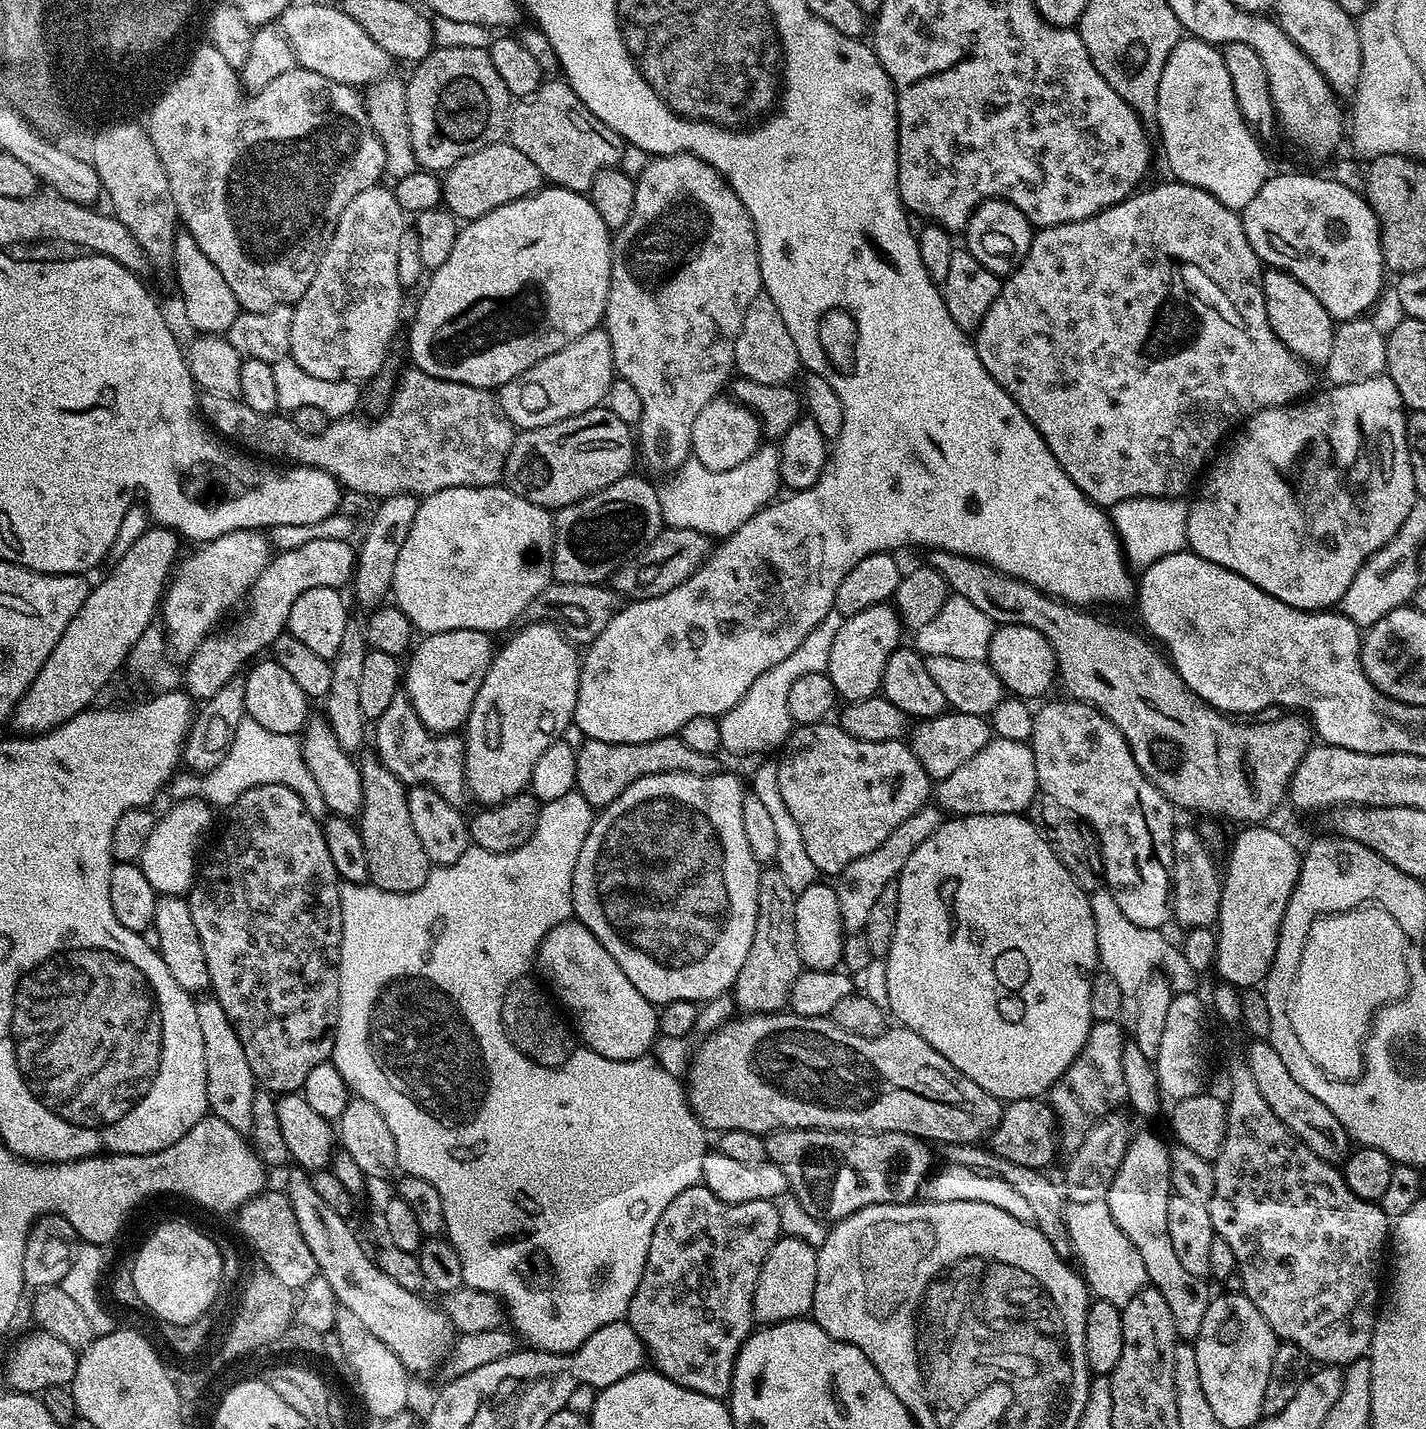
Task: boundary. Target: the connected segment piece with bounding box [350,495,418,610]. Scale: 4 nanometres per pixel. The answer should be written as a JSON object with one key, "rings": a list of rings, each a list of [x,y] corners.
{"rings":[[[409,495],[387,496],[385,500],[379,501],[380,509],[373,514],[364,541],[358,544],[356,574],[350,585],[350,592],[356,595],[357,602],[364,610],[375,610],[387,601],[384,599],[389,599],[394,582],[394,566],[398,566],[402,542],[406,542],[406,534],[410,534],[417,503],[417,497]]]}

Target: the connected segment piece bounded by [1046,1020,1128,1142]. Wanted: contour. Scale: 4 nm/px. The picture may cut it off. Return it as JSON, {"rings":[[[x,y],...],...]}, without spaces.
{"rings":[[[1101,1020],[1093,1023],[1090,1034],[1086,1038],[1086,1046],[1070,1062],[1070,1066],[1054,1082],[1054,1086],[1046,1093],[1047,1103],[1052,1105],[1052,1112],[1056,1115],[1058,1132],[1071,1142],[1079,1142],[1082,1137],[1103,1116],[1117,1111],[1127,1101],[1126,1081],[1122,1072],[1122,1052],[1126,1035],[1121,1025],[1115,1020]]]}

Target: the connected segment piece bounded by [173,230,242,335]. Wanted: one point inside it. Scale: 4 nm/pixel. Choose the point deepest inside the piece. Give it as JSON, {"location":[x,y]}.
{"location":[210,307]}

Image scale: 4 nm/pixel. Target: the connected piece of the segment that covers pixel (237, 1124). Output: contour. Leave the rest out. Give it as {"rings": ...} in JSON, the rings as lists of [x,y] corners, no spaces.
{"rings":[[[208,994],[197,999],[196,1009],[198,1010],[198,1027],[202,1029],[202,1042],[206,1050],[208,1112],[222,1118],[222,1122],[234,1126],[234,1130],[245,1134],[251,1133],[254,1094],[258,1085],[254,1070],[250,1070],[250,1062],[246,1059],[246,1050],[242,1050],[242,1042],[230,1018],[226,1018],[226,1010],[222,1010],[215,996]]]}

